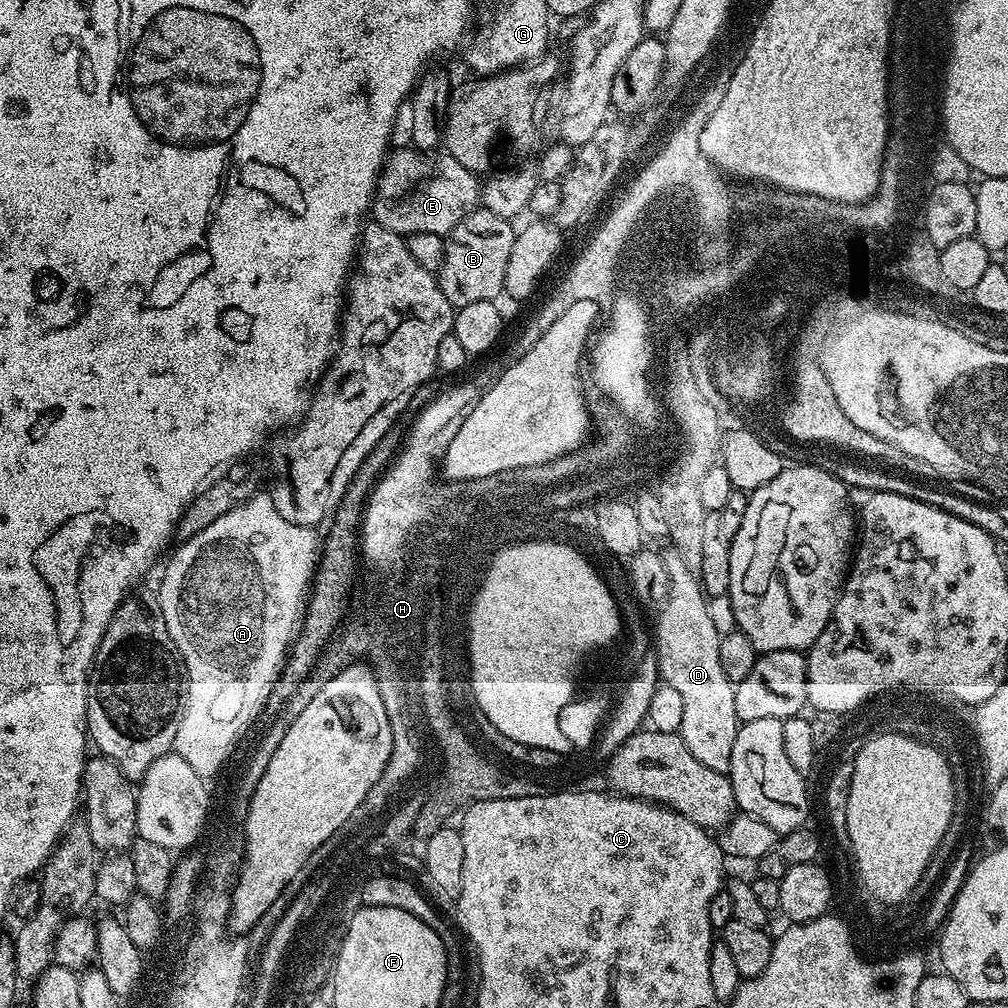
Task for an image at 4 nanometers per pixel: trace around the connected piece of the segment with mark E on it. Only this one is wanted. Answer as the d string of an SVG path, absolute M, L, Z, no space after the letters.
M406 146L395 152L396 149L385 159L384 171L376 181L376 194L370 209L375 223L405 238L419 232L447 237L469 214L476 211L482 200L482 184L477 173L466 170L462 162L447 154L420 151L413 146Z

